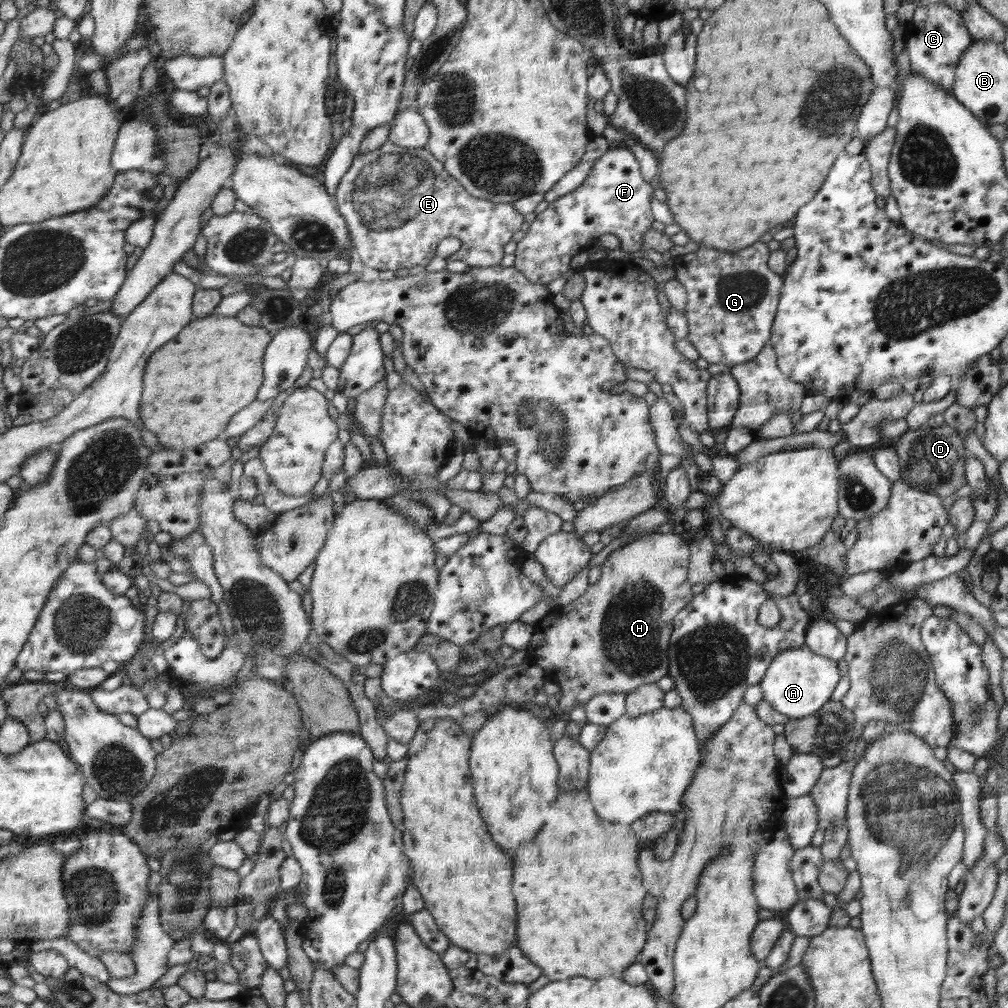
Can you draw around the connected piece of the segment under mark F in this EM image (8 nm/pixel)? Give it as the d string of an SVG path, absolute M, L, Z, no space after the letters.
M626 143L615 148L610 147L597 160L582 185L549 203L548 207L538 213L535 220L528 224L524 237L516 243L514 266L532 282L547 285L552 280L560 278L562 274L566 274L570 270L572 256L576 256L584 246L588 246L592 240L596 240L602 234L614 234L620 240L620 250L637 255L643 245L642 237L654 222L650 212L652 195L652 186L642 180L639 162L634 153L627 148Z

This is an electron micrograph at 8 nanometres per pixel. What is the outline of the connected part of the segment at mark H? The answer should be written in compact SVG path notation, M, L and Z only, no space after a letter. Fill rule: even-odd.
M676 531L660 532L652 534L640 540L628 543L626 546L613 550L609 558L601 564L601 575L596 584L589 584L584 594L566 605L556 606L548 613L548 616L540 620L536 625L530 644L526 650L529 660L533 664L543 669L543 675L546 681L558 684L561 690L558 711L570 712L579 704L586 705L593 696L604 692L626 692L630 693L639 686L656 683L663 676L668 675L668 647L669 640L673 631L673 620L676 614L682 610L693 597L691 583L688 580L688 562L691 562L691 552L688 552L688 545L682 540L683 533Z

